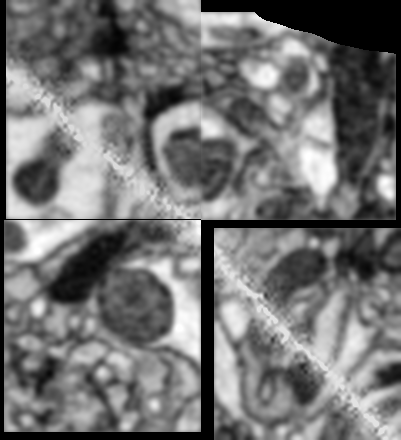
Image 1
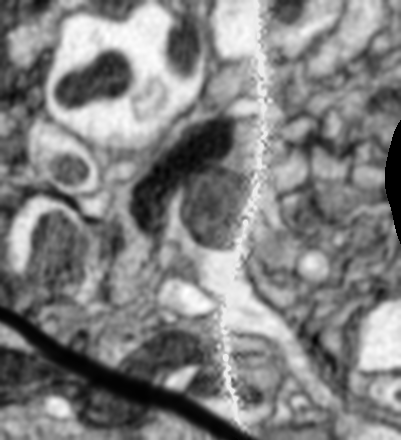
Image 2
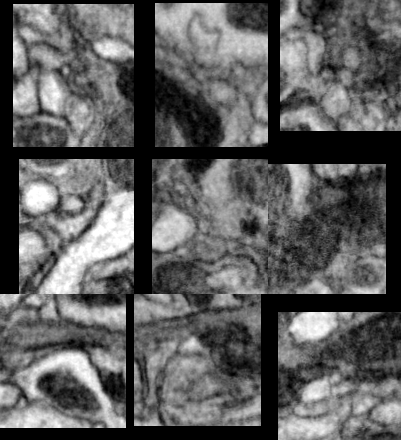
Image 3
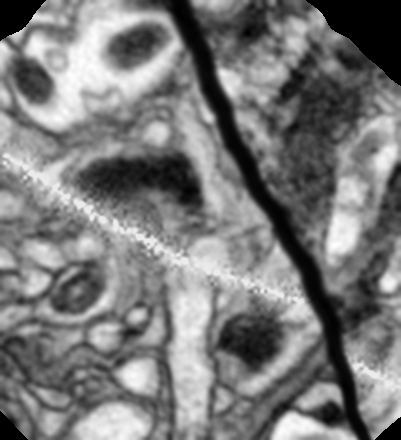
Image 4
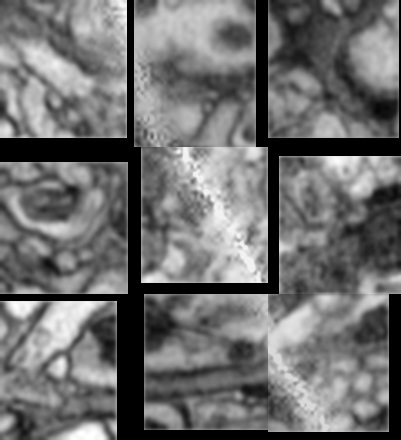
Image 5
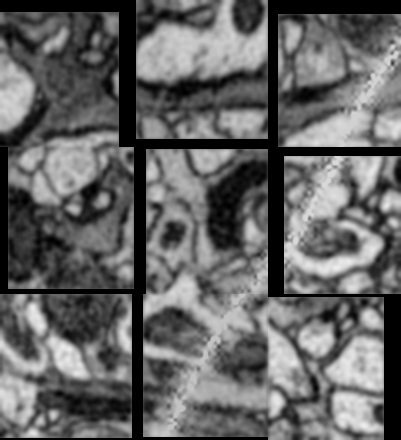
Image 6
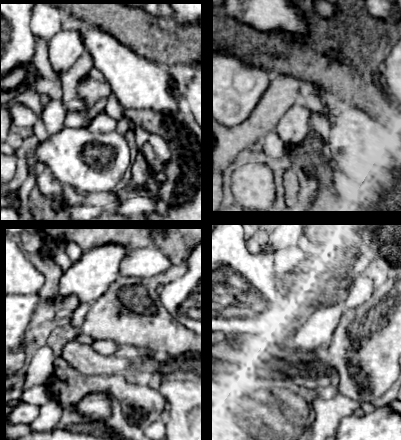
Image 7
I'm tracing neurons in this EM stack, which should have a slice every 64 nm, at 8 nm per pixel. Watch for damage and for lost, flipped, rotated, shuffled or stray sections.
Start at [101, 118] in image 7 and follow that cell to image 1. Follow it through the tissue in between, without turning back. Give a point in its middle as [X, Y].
[125, 365]

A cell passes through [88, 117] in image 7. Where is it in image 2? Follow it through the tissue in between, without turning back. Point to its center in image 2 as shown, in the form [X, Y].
[322, 166]

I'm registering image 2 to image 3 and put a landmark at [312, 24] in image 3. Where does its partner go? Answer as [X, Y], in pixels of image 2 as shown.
[32, 116]

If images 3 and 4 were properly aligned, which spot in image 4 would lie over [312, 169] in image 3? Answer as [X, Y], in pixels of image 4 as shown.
[255, 103]

